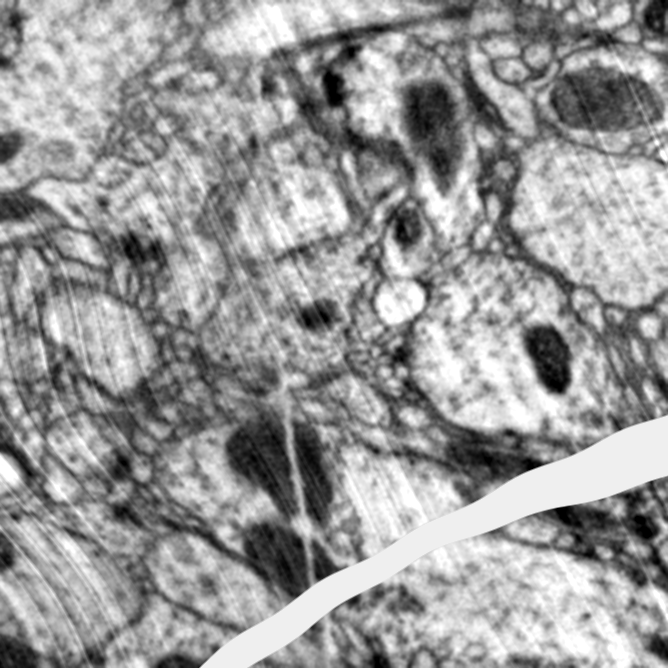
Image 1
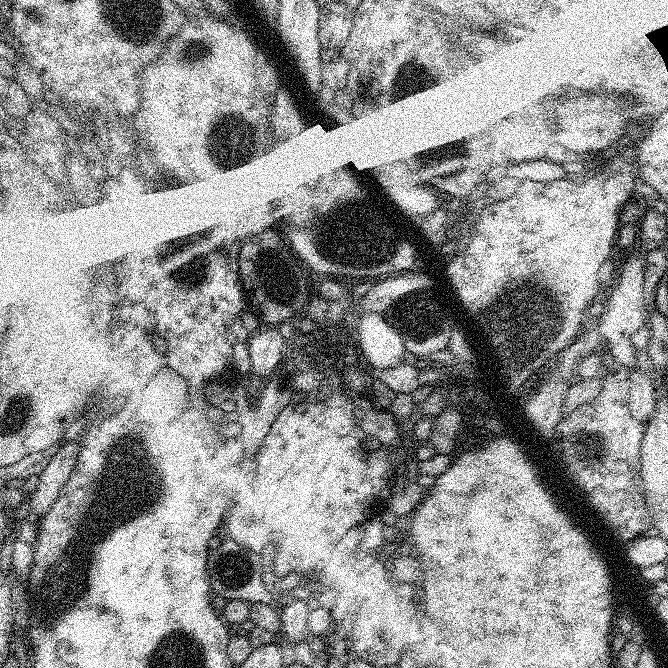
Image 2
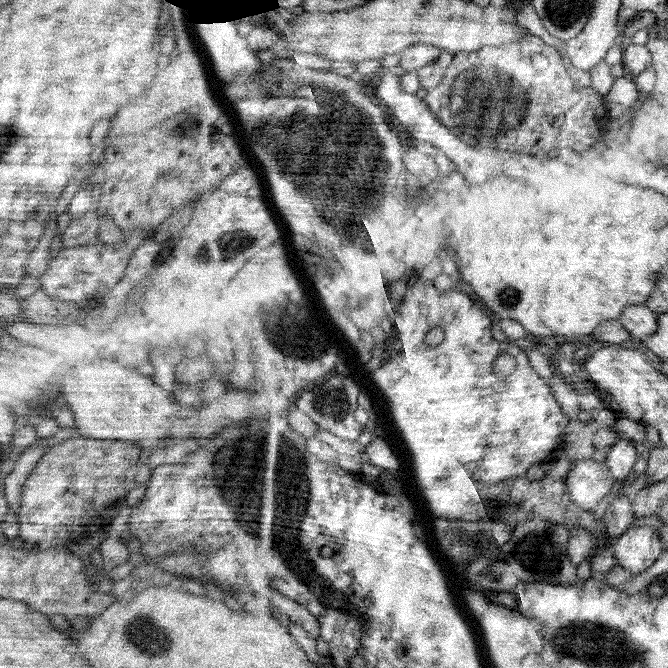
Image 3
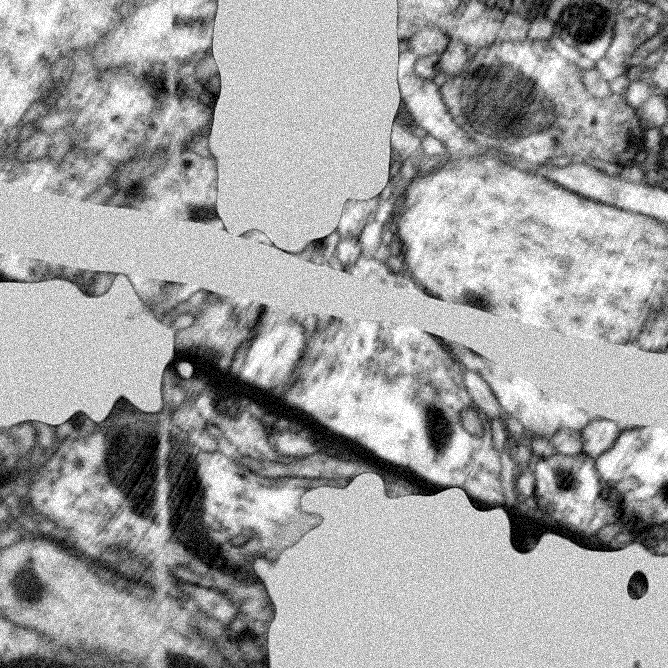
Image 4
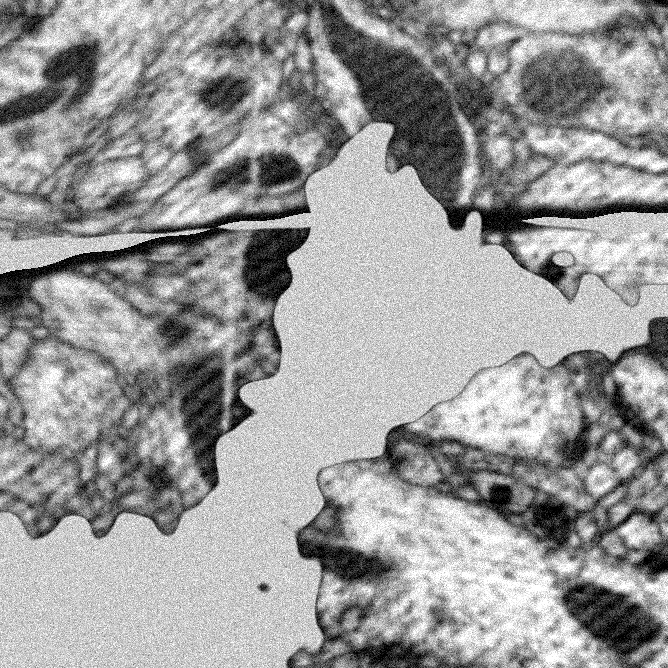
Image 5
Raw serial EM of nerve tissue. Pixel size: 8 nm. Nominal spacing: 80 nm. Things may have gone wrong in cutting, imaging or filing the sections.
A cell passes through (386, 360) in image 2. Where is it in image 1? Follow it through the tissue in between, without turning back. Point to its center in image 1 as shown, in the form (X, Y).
(401, 302)

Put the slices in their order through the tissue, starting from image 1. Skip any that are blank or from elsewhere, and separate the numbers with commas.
1, 4, 3, 5, 2

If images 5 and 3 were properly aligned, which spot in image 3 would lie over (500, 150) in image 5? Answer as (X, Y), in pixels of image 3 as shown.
(432, 171)

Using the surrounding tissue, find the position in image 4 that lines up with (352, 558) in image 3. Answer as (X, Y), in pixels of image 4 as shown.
(277, 538)

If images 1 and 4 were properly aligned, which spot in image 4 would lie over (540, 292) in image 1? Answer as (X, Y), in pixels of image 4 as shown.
(422, 354)

